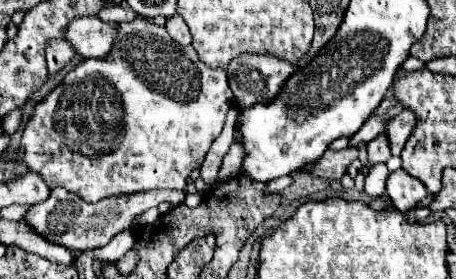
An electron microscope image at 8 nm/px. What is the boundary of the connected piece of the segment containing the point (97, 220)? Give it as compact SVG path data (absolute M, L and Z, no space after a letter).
M53 188L49 198L45 202L31 206L23 220L47 242L65 246L67 250L73 250L73 252L83 252L83 250L105 246L115 234L129 230L131 222L143 212L147 212L149 208L159 206L161 202L169 202L177 206L183 200L185 200L185 192L179 192L179 190L171 190L171 192L151 190L151 192L135 192L129 196L111 196L91 204L91 202L85 202L81 196L67 192L65 188Z

